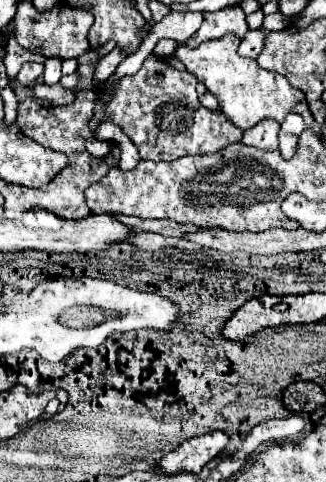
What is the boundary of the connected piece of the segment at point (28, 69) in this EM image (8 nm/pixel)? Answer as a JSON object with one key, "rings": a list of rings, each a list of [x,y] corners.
{"rings":[[[25,63],[19,73],[17,73],[17,81],[21,85],[29,85],[31,81],[35,81],[39,75],[43,75],[43,63]]]}

